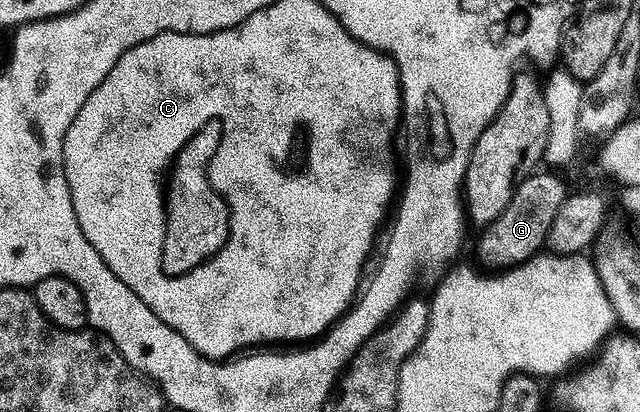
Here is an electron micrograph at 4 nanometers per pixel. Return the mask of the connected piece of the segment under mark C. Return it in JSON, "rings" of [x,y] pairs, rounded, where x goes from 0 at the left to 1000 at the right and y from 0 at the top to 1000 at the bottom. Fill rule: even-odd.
{"rings":[[[402,39],[358,73],[344,73],[339,83],[248,83],[241,87],[241,97],[228,97],[228,107],[216,107],[194,129],[172,184],[166,184],[166,194],[159,194],[156,211],[138,235],[134,252],[128,252],[116,301],[109,301],[109,320],[103,320],[100,333],[100,415],[109,476],[116,485],[116,524],[128,553],[128,573],[147,592],[153,621],[166,631],[172,660],[178,660],[178,670],[184,670],[184,680],[191,680],[191,689],[197,689],[197,699],[203,699],[203,709],[209,709],[209,718],[216,718],[216,728],[222,728],[222,738],[228,738],[228,748],[234,748],[234,757],[253,777],[253,786],[266,786],[278,816],[291,816],[291,825],[297,825],[314,864],[333,874],[361,871],[389,845],[411,842],[406,840],[411,830],[475,835],[511,811],[558,731],[564,701],[563,672],[581,617],[588,566],[600,527],[605,519],[608,527],[622,471],[622,432],[619,442],[619,413],[613,405],[613,352],[620,342],[622,325],[600,325],[600,248],[588,238],[588,218],[606,218],[606,248],[619,248],[619,218],[625,211],[625,180],[619,158],[592,124],[566,109],[527,44],[419,41],[425,39]],[[333,279],[353,289],[355,313],[325,425],[331,454],[345,471],[363,515],[363,568],[328,633],[317,636],[295,665],[261,665],[256,658],[256,595],[263,551],[259,434],[288,352],[323,296],[331,294]],[[463,306],[481,306],[481,354],[488,354],[488,364],[481,364],[481,413],[475,413],[469,432],[444,422],[444,383],[450,383],[450,354],[456,354],[456,325],[463,325]]]}

